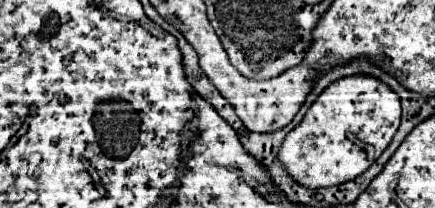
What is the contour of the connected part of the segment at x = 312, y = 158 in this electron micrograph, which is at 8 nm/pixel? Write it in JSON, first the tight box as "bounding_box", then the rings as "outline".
{"bounding_box":[278,74,400,188],"outline":[[[368,74],[344,76],[326,86],[316,102],[308,108],[302,122],[292,132],[288,132],[278,160],[286,166],[294,180],[310,188],[348,182],[372,166],[366,150],[354,144],[348,134],[354,134],[358,140],[372,144],[378,158],[398,130],[400,114],[400,98],[388,84]]]}

